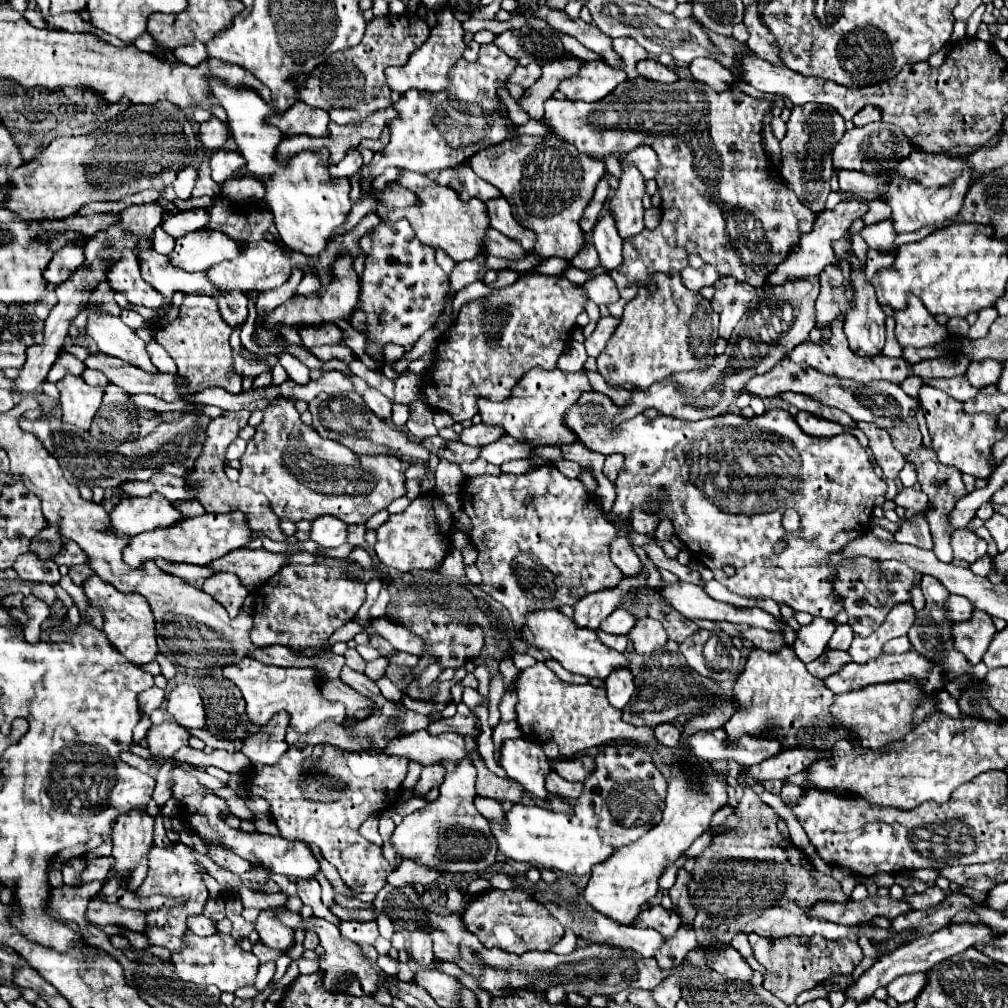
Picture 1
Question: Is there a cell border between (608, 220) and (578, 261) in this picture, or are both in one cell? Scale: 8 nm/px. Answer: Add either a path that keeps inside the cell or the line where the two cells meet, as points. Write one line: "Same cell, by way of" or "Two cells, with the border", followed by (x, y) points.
Two cells, with the border (590, 239), (591, 243), (594, 243), (594, 246), (598, 251), (600, 265)

